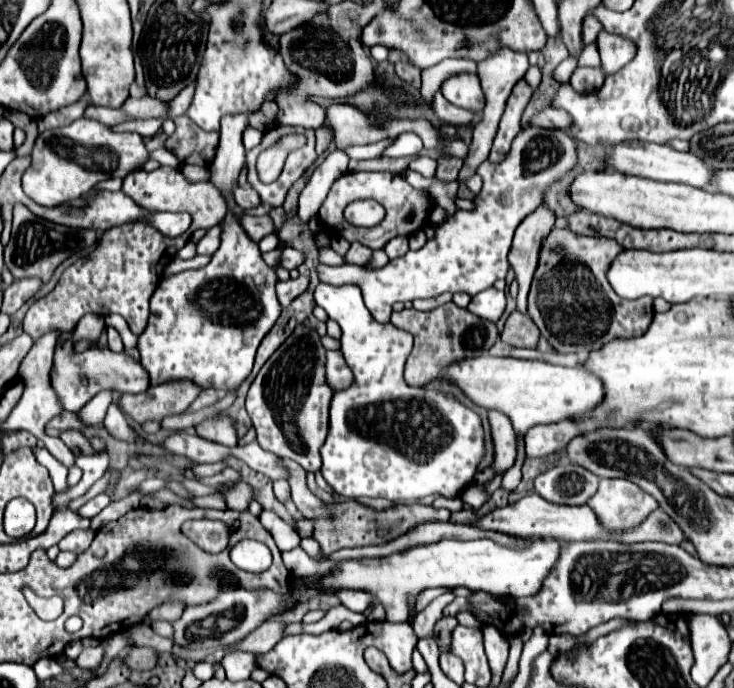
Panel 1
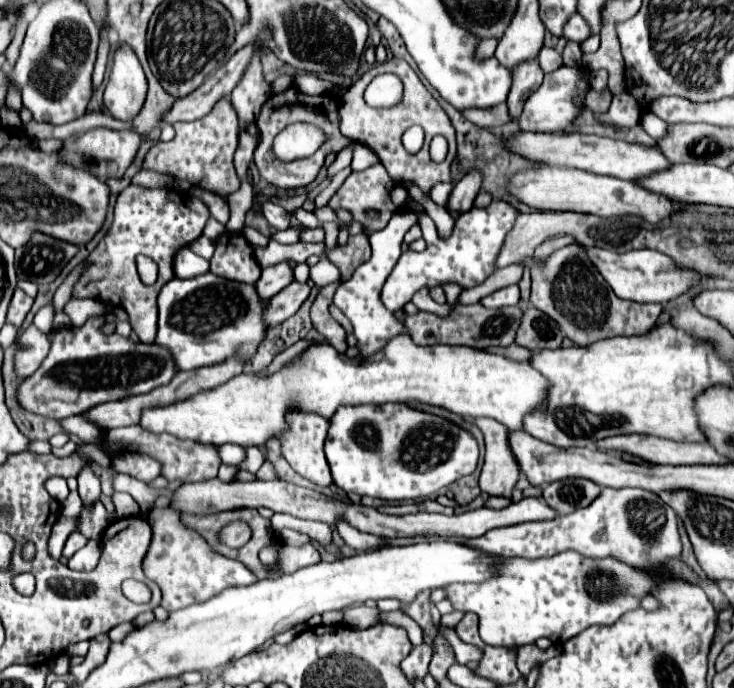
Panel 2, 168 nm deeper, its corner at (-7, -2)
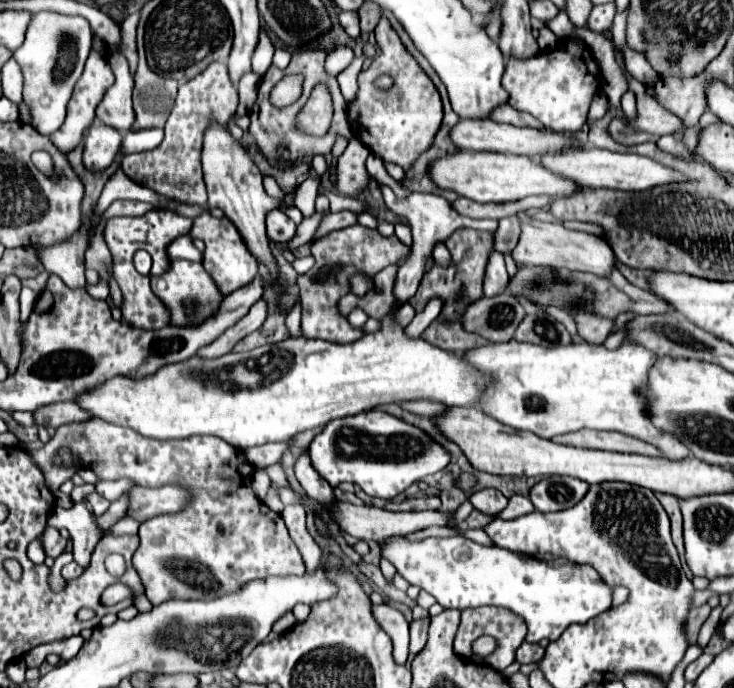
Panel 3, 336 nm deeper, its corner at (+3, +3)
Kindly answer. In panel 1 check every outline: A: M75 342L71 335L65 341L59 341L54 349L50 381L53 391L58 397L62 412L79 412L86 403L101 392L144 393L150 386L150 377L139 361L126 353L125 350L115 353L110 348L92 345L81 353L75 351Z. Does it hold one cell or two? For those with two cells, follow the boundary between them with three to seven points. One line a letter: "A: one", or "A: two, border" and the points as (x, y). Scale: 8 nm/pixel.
A: one

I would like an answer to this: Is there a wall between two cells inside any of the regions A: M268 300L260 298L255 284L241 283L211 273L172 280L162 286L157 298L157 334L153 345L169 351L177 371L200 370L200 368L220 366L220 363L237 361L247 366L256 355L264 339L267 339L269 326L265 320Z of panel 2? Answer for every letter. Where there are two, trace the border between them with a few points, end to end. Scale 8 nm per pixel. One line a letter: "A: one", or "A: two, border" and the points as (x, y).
A: one

